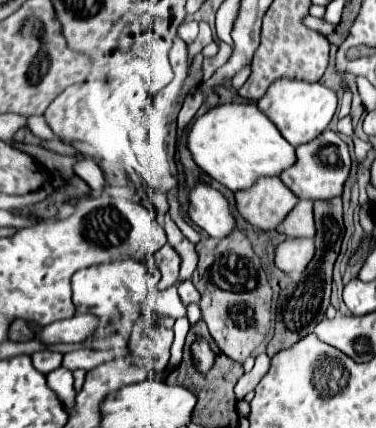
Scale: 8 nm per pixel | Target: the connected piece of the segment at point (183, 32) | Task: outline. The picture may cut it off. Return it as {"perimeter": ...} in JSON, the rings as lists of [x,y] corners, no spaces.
{"perimeter":[[[190,20],[190,22],[184,22],[180,28],[178,28],[178,36],[186,42],[194,42],[196,36],[198,36],[198,22]]]}

